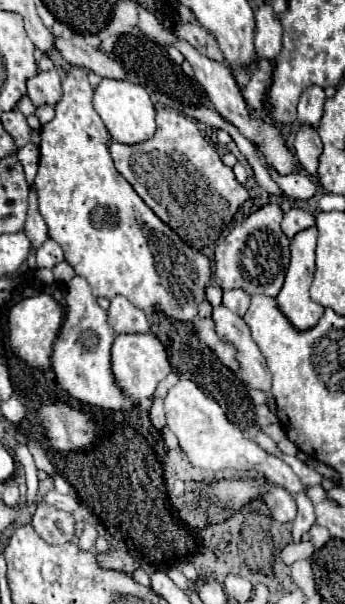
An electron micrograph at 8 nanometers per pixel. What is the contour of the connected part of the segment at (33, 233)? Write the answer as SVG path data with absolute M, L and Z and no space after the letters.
M31 187L31 195L29 195L29 211L27 211L27 223L25 223L25 233L31 241L31 255L35 253L35 249L39 249L47 239L47 225L43 221L43 217L39 215L39 209L37 209L37 197L35 197L35 187Z

